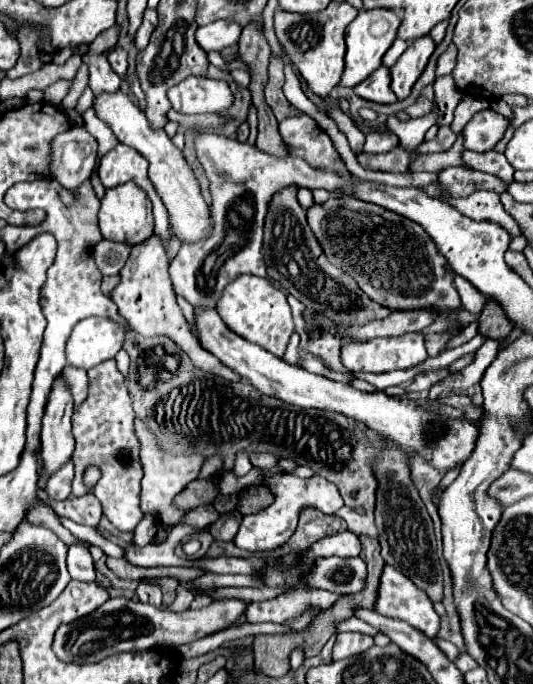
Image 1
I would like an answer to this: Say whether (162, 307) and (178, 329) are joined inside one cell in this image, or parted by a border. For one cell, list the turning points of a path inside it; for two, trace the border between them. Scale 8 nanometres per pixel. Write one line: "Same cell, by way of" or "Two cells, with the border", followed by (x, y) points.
Same cell, by way of (171, 318)

